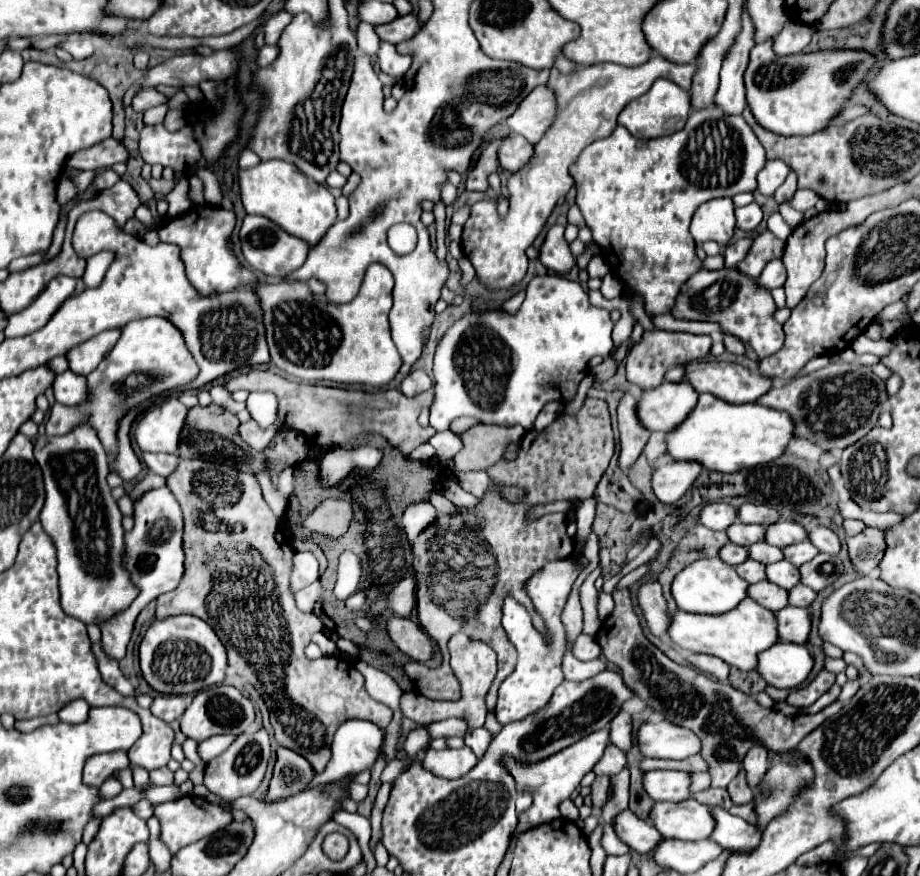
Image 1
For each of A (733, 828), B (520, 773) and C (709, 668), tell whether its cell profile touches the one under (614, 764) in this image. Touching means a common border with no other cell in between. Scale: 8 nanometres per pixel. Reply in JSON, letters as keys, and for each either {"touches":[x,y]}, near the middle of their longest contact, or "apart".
{"A":"apart","B":{"touches":[601,756]},"C":"apart"}

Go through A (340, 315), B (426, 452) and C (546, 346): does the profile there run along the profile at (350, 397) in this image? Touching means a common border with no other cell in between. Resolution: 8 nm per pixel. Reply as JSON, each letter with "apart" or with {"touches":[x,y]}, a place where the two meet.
{"A":{"touches":[314,382]},"B":{"touches":[416,446]},"C":{"touches":[433,397]}}

